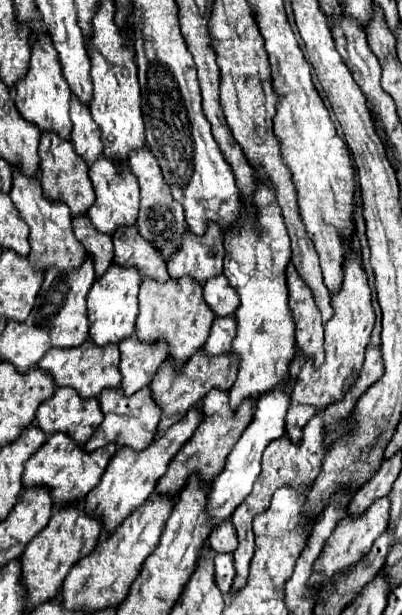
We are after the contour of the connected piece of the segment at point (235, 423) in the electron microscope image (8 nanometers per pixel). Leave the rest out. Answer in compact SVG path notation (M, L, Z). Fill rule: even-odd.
M216 387L202 399L200 405L204 407L204 419L202 419L200 427L194 431L194 435L190 437L190 441L174 455L174 459L168 465L166 475L160 477L160 481L156 485L158 493L176 495L194 471L200 473L202 481L212 481L216 475L220 475L228 453L232 451L232 447L236 445L236 441L240 439L240 435L244 433L244 429L252 421L252 413L254 413L252 399L244 399L238 409L232 409L228 403L228 389L216 389Z

